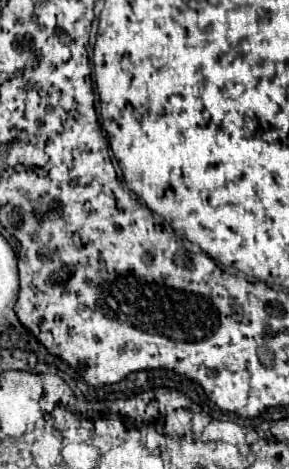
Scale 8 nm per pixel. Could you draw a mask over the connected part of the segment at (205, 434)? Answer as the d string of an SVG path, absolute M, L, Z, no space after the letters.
M212 419L202 432L202 441L205 444L220 441L239 446L245 442L245 429L230 420Z

